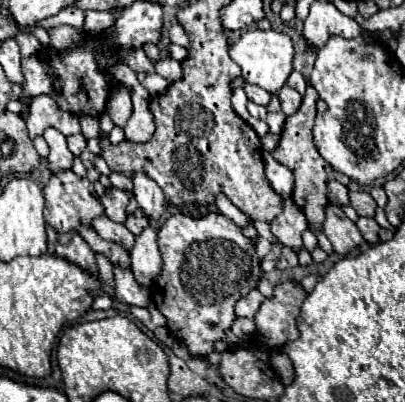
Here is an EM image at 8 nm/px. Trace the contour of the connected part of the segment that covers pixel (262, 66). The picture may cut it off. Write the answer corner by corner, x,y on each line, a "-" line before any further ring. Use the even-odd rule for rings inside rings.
258,28
248,30
236,42
232,42
228,52
230,52
230,58
242,68
242,78
248,84
256,84
272,94
276,94
284,86
288,74
292,72
292,58
294,58
292,40
290,36
274,30
268,30
268,32

